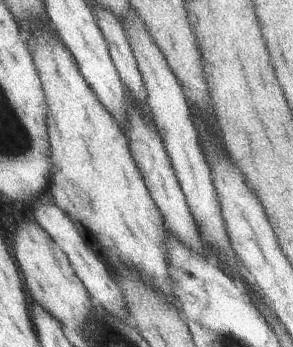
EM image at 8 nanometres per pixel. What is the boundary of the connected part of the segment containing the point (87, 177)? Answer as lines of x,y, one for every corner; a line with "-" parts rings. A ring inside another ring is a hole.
34,27
29,32
27,45
47,102
46,126
48,126
49,153
53,168
47,188
48,195
58,208
66,211
76,226
84,226
88,238
96,242
94,250
104,252
110,264
128,266
129,271
140,274
146,284
154,287
163,299
175,306
177,300
173,295
172,282
167,273
166,228
164,228
161,212
150,196
143,176
132,158
128,139
121,124
117,123
88,86
72,54
57,37
54,29

